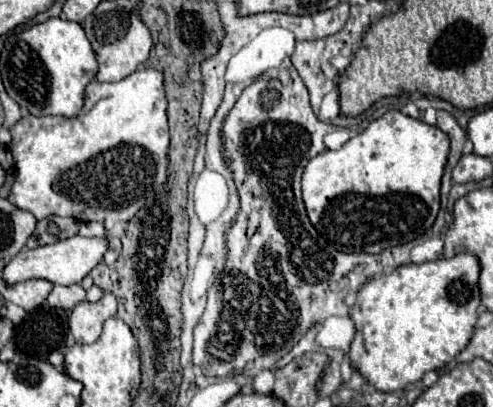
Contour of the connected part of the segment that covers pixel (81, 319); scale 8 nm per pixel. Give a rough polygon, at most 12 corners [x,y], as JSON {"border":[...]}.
{"border":[[117,300],[81,302],[69,318],[77,344],[93,344],[107,318],[117,314]]}

